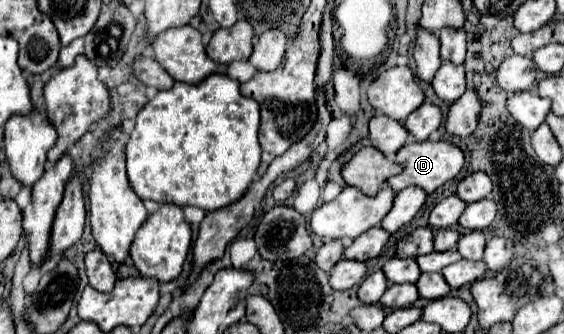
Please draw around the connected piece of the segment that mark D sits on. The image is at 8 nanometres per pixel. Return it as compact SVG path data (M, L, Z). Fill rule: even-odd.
M425 140L425 142L411 142L411 144L407 142L397 152L395 162L401 164L403 170L401 170L401 174L397 174L397 176L387 180L389 188L393 188L393 192L399 192L399 190L403 190L407 186L419 186L427 194L431 194L439 186L443 186L445 182L453 180L461 172L463 164L465 164L465 156L463 156L461 148L457 148L457 146L449 144L449 142L441 142L441 140L439 142L429 142L429 140Z

